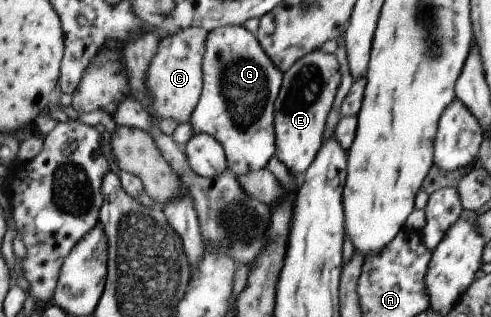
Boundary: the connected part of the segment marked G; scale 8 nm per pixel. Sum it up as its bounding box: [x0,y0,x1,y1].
[188,26,283,177]

